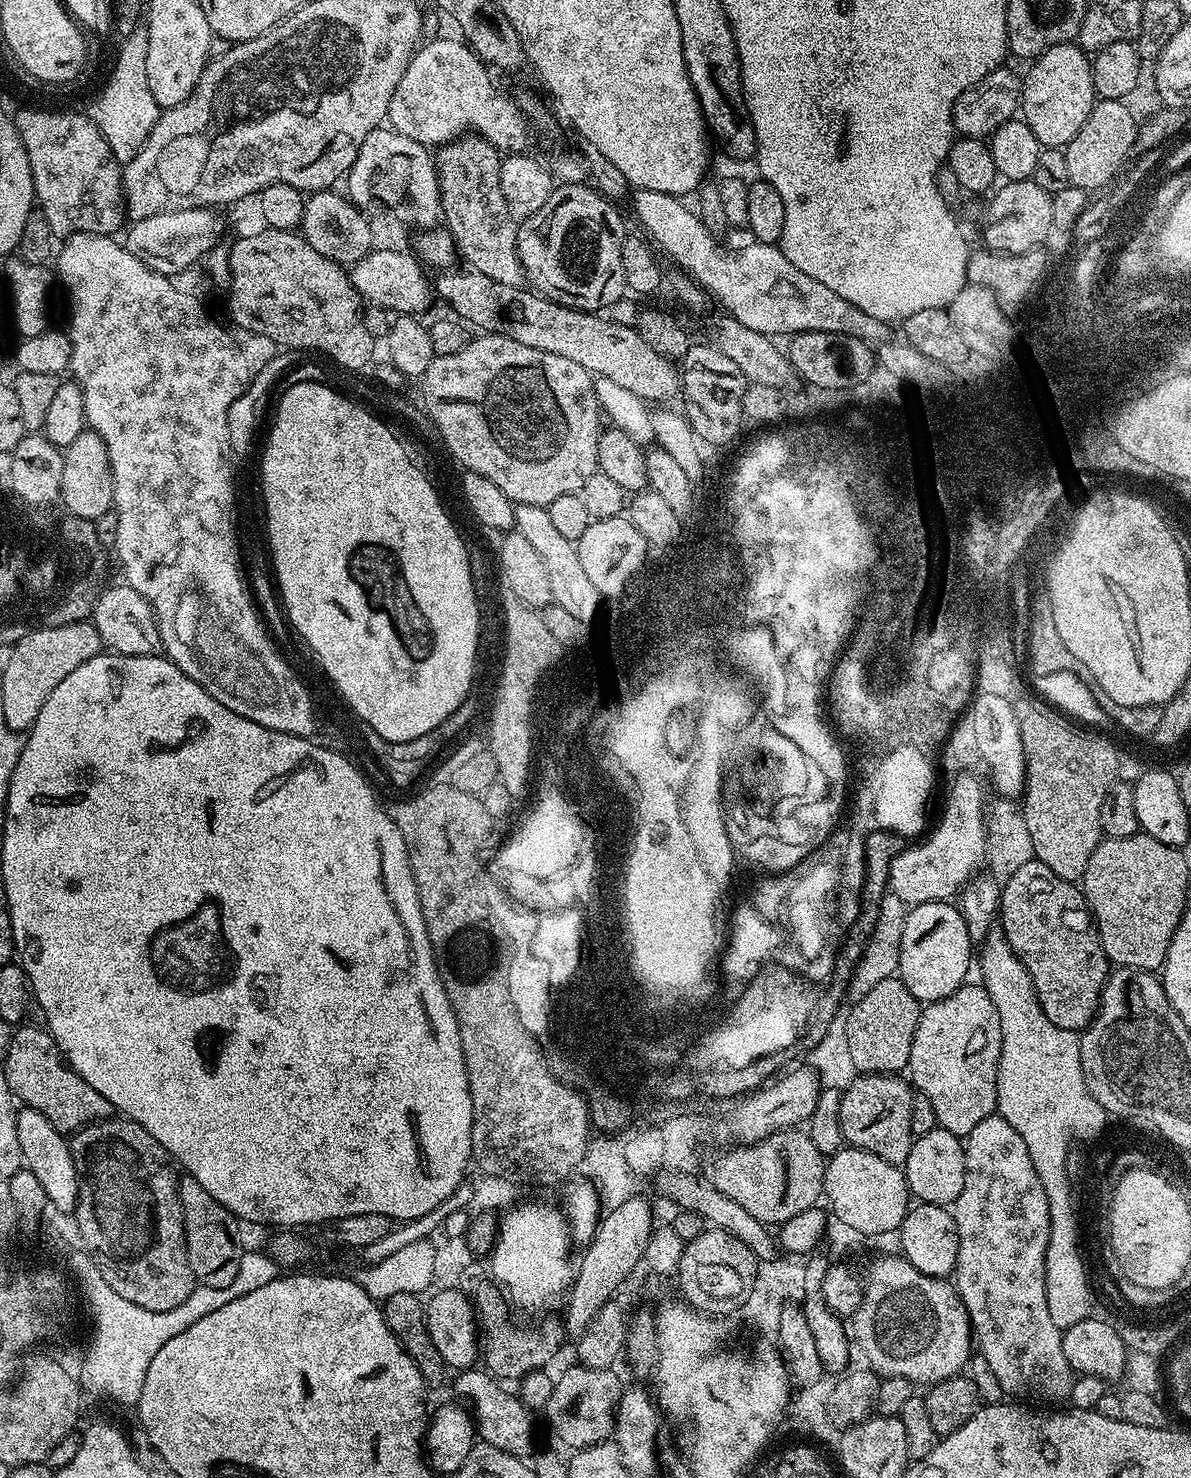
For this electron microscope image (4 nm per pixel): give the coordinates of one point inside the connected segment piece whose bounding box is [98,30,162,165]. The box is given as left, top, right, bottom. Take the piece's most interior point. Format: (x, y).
(127, 114)

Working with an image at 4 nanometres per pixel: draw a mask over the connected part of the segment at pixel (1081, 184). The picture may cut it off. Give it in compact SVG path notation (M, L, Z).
M1097 99L1090 110L1090 118L1082 122L1082 130L1062 150L1066 160L1066 178L1069 185L1091 193L1094 188L1107 189L1120 176L1124 159L1131 157L1138 117L1123 100Z

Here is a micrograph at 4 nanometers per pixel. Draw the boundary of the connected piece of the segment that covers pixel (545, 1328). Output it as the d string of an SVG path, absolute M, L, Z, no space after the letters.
M484 1279L474 1295L474 1307L478 1321L478 1332L482 1337L482 1364L493 1377L501 1381L519 1382L526 1374L547 1369L548 1363L560 1352L566 1341L563 1323L557 1320L544 1320L533 1328L519 1324L512 1317L513 1309L500 1285L491 1279Z

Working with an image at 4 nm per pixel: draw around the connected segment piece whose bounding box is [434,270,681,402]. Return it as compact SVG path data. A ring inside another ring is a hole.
M444 270L435 277L434 292L453 308L459 319L467 322L473 329L484 334L495 334L514 338L514 342L522 342L522 346L534 346L534 350L546 350L554 354L562 354L562 358L570 358L570 362L578 362L593 377L605 376L627 390L632 390L645 402L668 402L673 399L678 390L678 380L681 373L676 371L677 366L667 356L655 352L650 345L642 340L635 327L626 324L615 324L611 318L590 312L579 312L576 308L567 308L558 302L548 300L538 292L533 292L527 287L515 288L502 282L494 282L494 278L486 278L486 274L463 270Z

